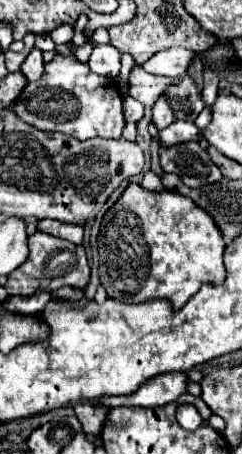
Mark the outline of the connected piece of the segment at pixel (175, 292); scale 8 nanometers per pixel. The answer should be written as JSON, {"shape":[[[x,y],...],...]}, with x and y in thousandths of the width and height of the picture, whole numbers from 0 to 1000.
{"shape":[[[533,405],[492,445],[434,471],[409,511],[409,612],[442,652],[525,670],[599,661],[698,661],[740,683],[839,626],[913,626],[930,617],[921,551],[930,533],[872,476],[814,458],[798,441],[723,423],[616,423],[566,405]]]}

